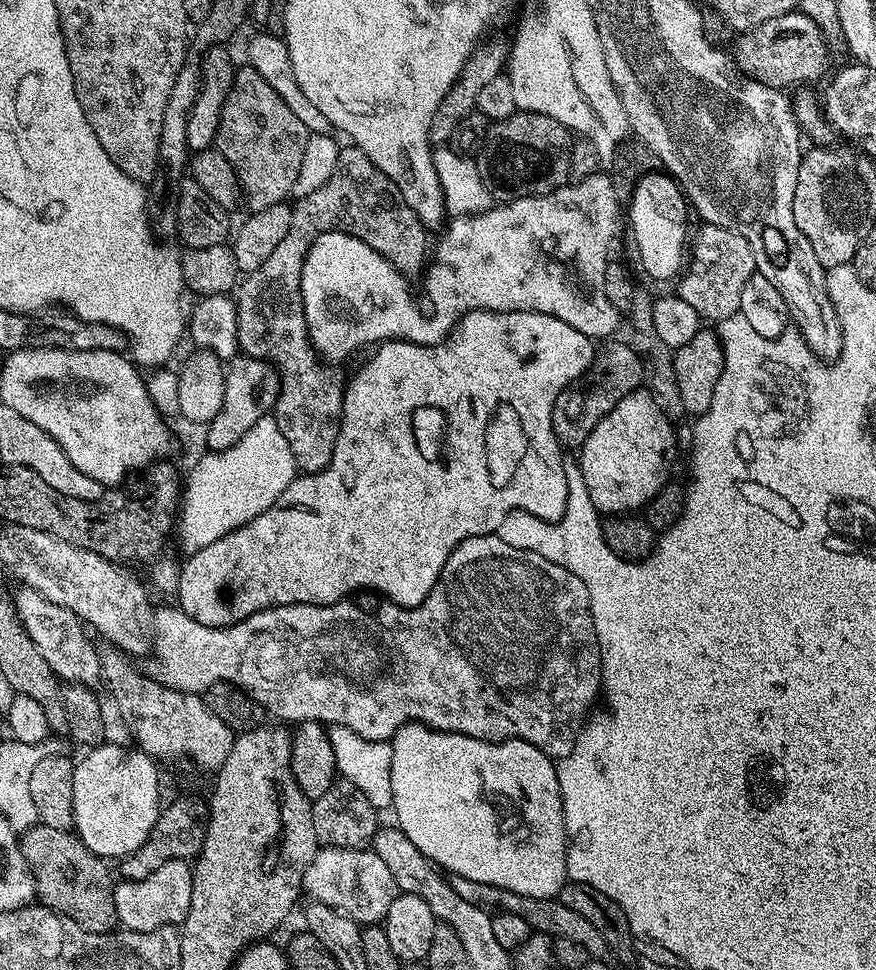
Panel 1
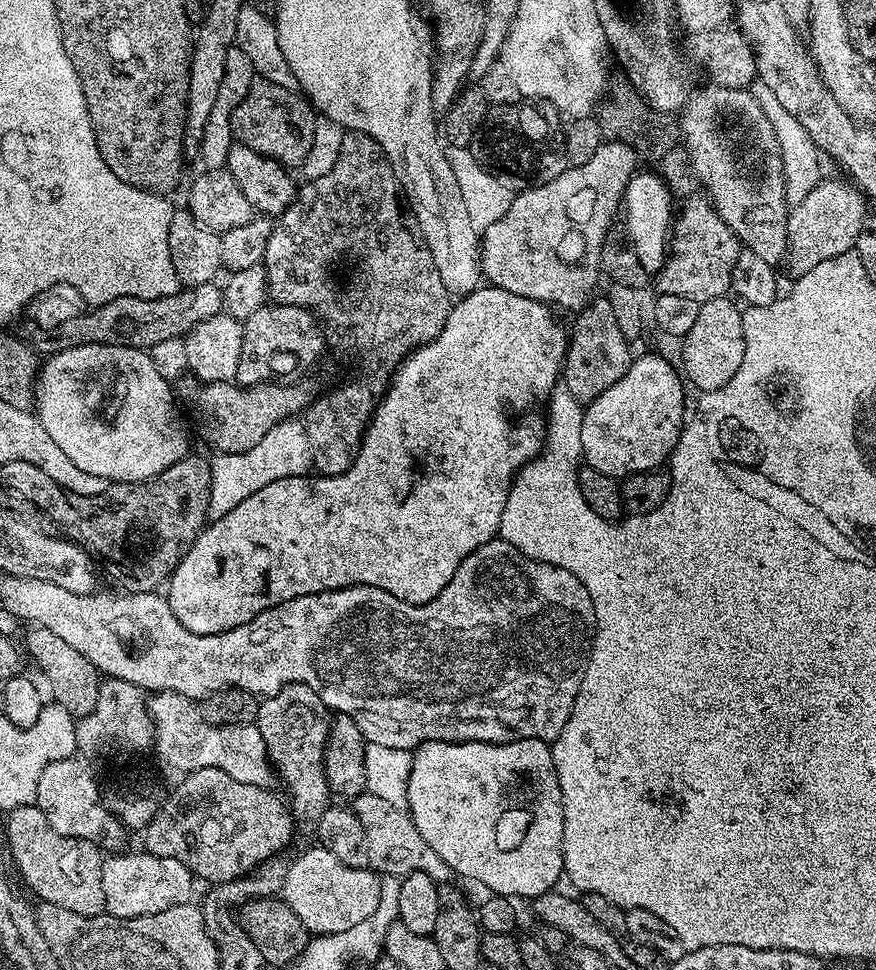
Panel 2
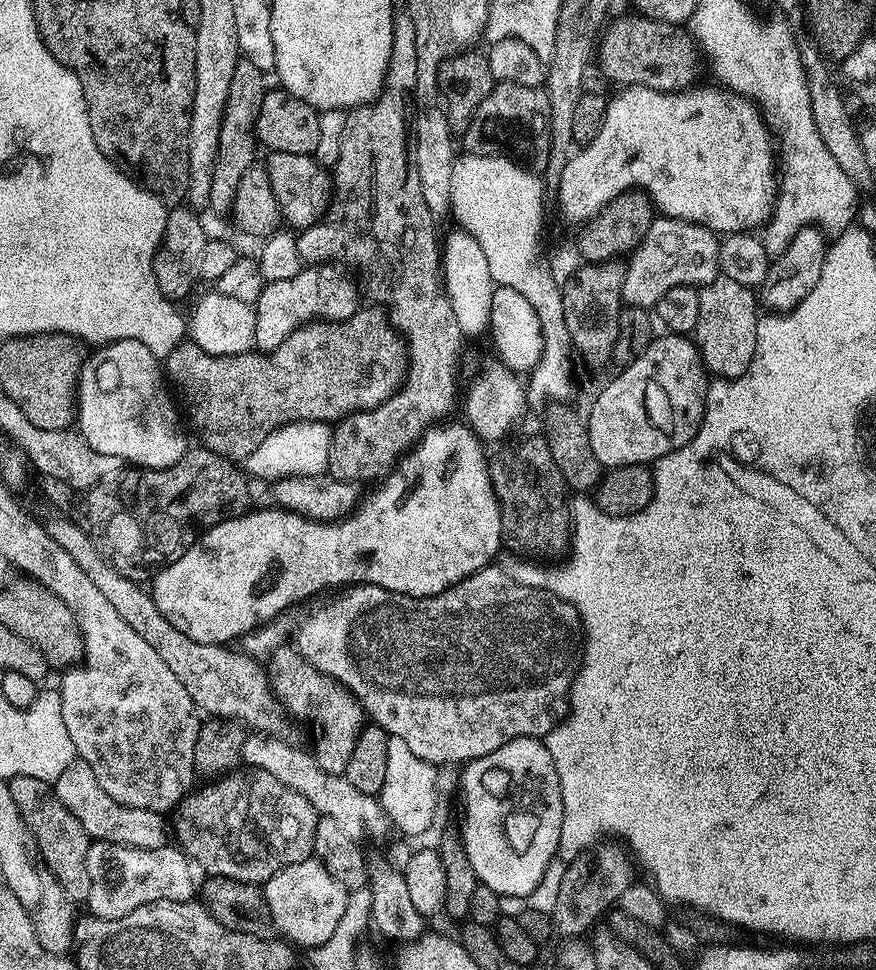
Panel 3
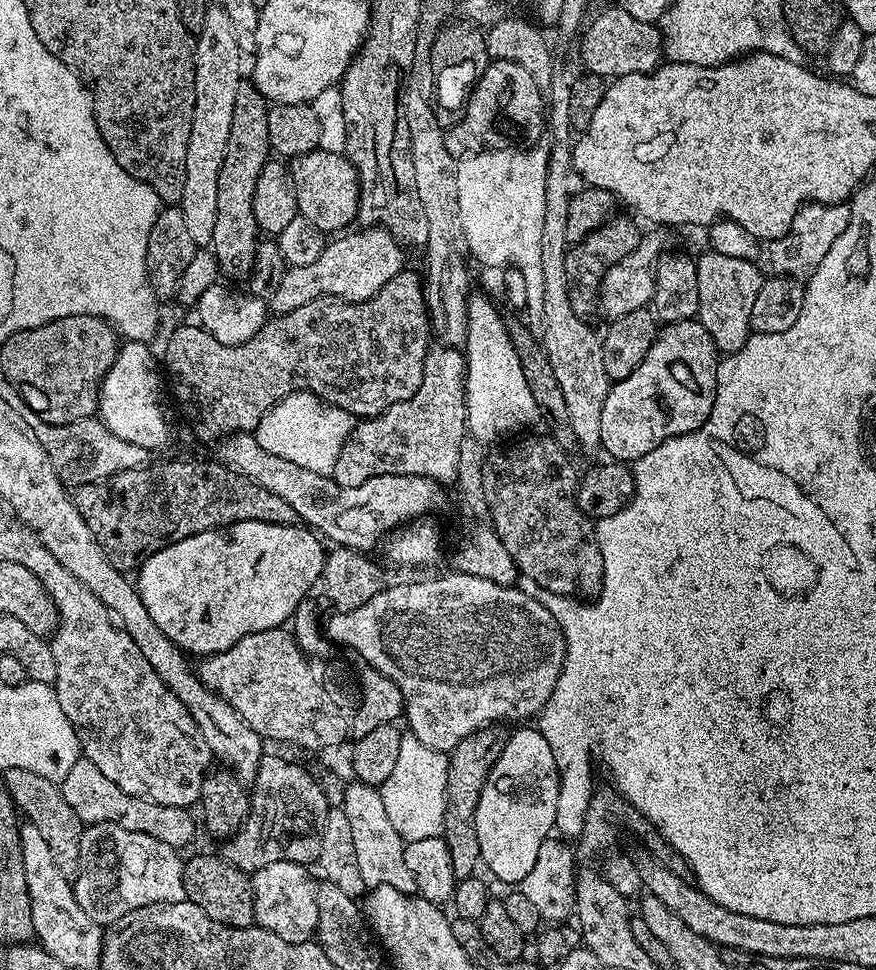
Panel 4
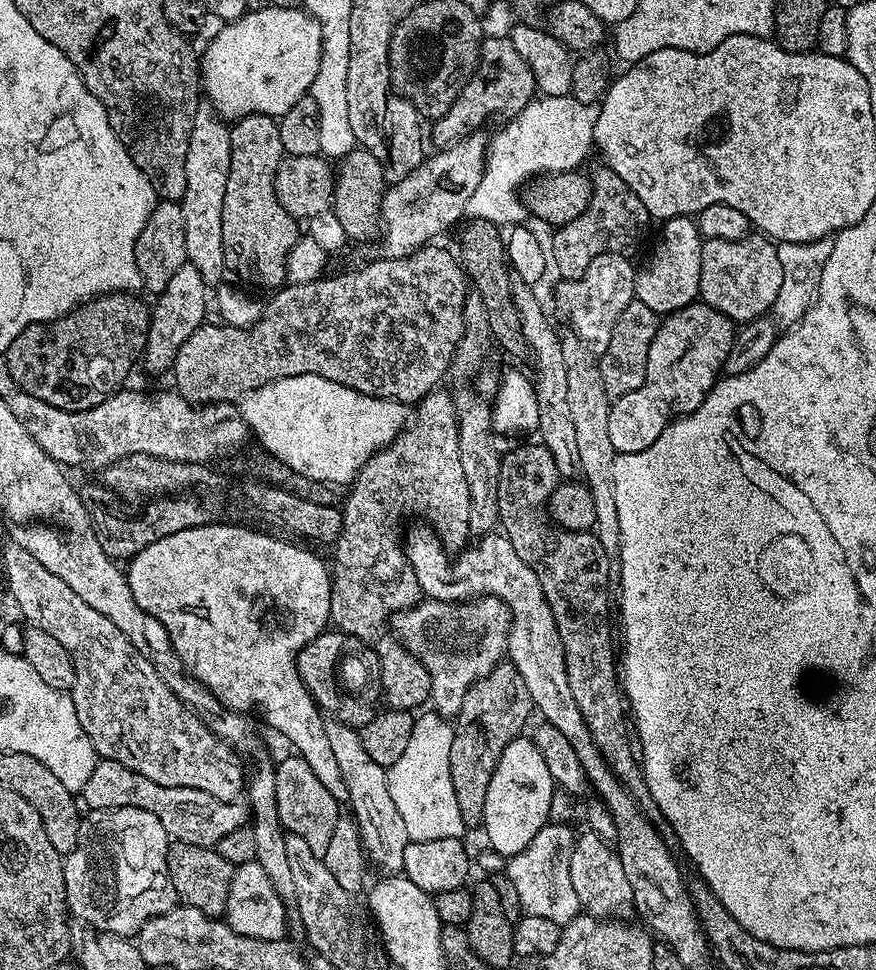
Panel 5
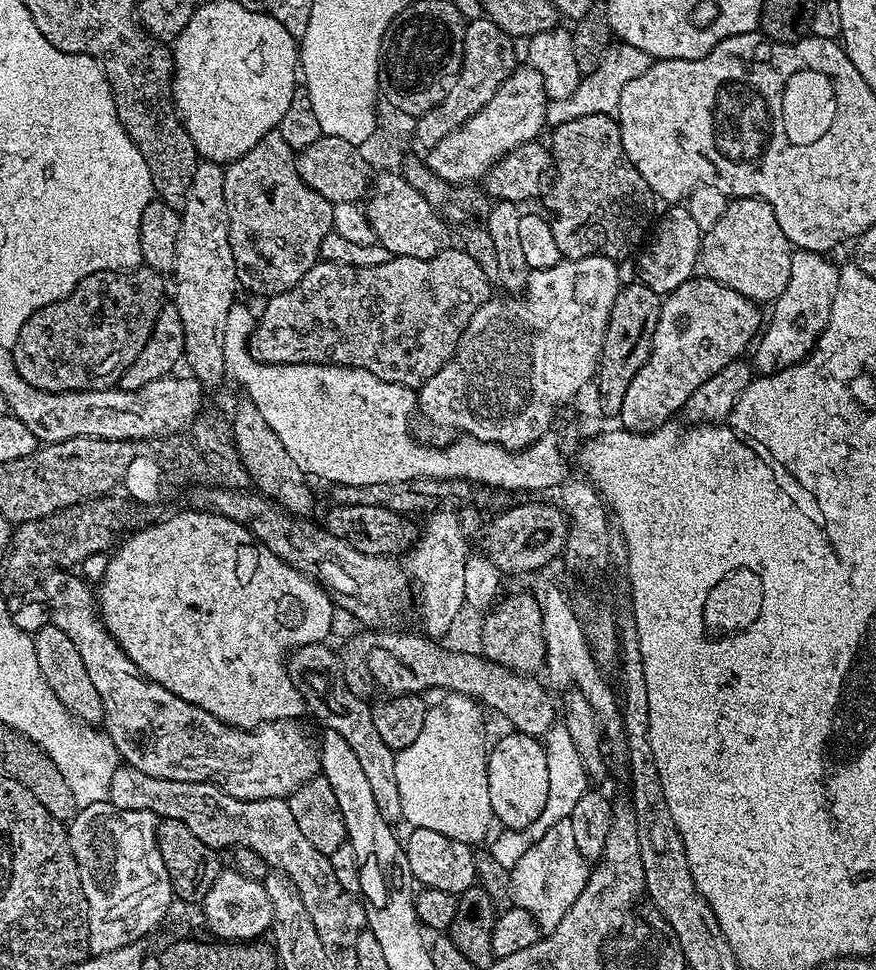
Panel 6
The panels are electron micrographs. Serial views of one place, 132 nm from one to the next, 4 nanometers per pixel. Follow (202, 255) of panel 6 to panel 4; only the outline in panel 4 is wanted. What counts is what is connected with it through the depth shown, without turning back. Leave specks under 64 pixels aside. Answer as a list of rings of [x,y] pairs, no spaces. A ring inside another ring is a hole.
[[[209,6],[206,10],[205,22],[200,32],[195,33],[196,53],[194,62],[194,118],[190,126],[190,146],[186,146],[186,186],[182,190],[179,207],[182,219],[186,221],[186,231],[194,238],[197,246],[208,246],[212,243],[214,222],[218,215],[218,170],[222,170],[222,158],[226,158],[226,142],[230,138],[230,122],[234,118],[234,98],[242,83],[240,77],[240,59],[242,53],[234,38],[234,26],[230,26],[230,18],[226,10],[219,6]]]

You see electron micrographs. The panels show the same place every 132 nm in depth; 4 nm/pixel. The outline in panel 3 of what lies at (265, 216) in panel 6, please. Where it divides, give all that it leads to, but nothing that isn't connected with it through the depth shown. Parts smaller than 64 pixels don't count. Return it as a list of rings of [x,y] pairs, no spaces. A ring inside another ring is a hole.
[[[239,59],[234,66],[234,72],[230,74],[230,92],[226,94],[226,104],[224,113],[222,114],[222,124],[220,133],[218,134],[218,148],[216,150],[216,161],[212,164],[212,177],[210,178],[210,194],[208,195],[207,207],[213,208],[216,212],[227,213],[232,207],[233,196],[238,188],[238,182],[242,178],[242,174],[246,174],[246,170],[254,167],[252,160],[256,156],[256,148],[258,149],[258,141],[254,135],[256,119],[258,118],[258,110],[262,110],[262,98],[266,91],[266,74],[262,70],[258,70],[258,66],[254,66],[254,62],[246,59]]]

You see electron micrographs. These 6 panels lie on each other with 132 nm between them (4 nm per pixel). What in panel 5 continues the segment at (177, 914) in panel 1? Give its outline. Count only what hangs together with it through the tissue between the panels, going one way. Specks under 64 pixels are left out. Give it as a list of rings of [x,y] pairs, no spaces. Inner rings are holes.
[[[150,810],[89,811],[81,819],[76,849],[63,857],[67,911],[97,932],[135,937],[150,918],[177,907],[178,897],[168,873],[169,843],[162,822]]]

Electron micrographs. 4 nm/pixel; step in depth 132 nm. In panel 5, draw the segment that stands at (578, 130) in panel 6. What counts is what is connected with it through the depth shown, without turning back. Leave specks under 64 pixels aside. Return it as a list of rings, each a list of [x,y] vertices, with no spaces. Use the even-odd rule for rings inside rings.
[[[600,166],[600,169],[598,169],[596,173],[591,173],[590,179],[592,183],[592,197],[590,198],[589,205],[586,206],[585,212],[580,217],[574,218],[572,222],[566,222],[565,225],[557,227],[555,231],[552,232],[553,236],[552,248],[550,244],[550,260],[554,265],[554,272],[556,268],[558,274],[557,277],[559,277],[560,280],[580,280],[582,274],[586,274],[586,266],[590,266],[590,262],[594,262],[594,258],[598,258],[602,254],[606,254],[607,252],[619,252],[621,254],[627,253],[629,251],[627,248],[634,247],[635,244],[639,242],[640,235],[647,230],[648,224],[650,225],[650,217],[646,210],[646,206],[642,206],[642,202],[638,202],[638,198],[628,189],[626,182],[622,182],[622,178],[618,178],[618,174],[614,174],[614,170],[610,170],[607,166]]]

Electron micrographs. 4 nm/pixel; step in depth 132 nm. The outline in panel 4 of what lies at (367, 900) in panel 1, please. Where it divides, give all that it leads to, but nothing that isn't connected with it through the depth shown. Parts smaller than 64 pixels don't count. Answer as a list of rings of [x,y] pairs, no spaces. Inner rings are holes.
[[[270,862],[270,866],[262,866],[251,873],[252,897],[254,898],[255,923],[261,928],[278,934],[285,942],[306,942],[316,935],[318,926],[318,894],[317,881],[312,881],[309,869],[302,864],[294,862]]]

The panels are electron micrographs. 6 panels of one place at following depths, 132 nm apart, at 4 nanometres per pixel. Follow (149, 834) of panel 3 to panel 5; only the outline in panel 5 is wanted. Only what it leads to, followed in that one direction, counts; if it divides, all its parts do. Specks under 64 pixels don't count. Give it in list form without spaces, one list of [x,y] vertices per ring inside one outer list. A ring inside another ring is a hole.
[[[103,758],[97,759],[94,766],[94,774],[90,774],[82,793],[82,800],[89,805],[89,809],[98,808],[137,808],[138,810],[150,810],[158,822],[166,830],[166,834],[173,840],[190,842],[194,846],[206,846],[207,848],[216,845],[219,840],[226,838],[230,830],[238,830],[245,827],[250,820],[250,809],[247,803],[233,802],[231,800],[219,800],[202,790],[193,788],[183,788],[182,786],[158,786],[151,778],[146,778],[146,774],[138,774],[138,770],[130,770],[130,766],[122,766],[122,762],[114,762]]]

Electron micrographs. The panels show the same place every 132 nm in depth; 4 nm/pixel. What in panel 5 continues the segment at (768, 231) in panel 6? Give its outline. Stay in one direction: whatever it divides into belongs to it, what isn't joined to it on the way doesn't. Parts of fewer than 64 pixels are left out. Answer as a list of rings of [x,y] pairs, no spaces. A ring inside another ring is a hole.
[[[749,234],[741,238],[741,240],[704,240],[704,245],[702,246],[702,274],[700,275],[699,295],[699,299],[703,303],[710,305],[710,307],[718,310],[722,314],[726,314],[733,322],[747,322],[749,320],[757,320],[771,309],[774,298],[778,298],[778,290],[782,290],[782,262],[778,262],[776,244],[769,240],[767,236],[763,234]]]

